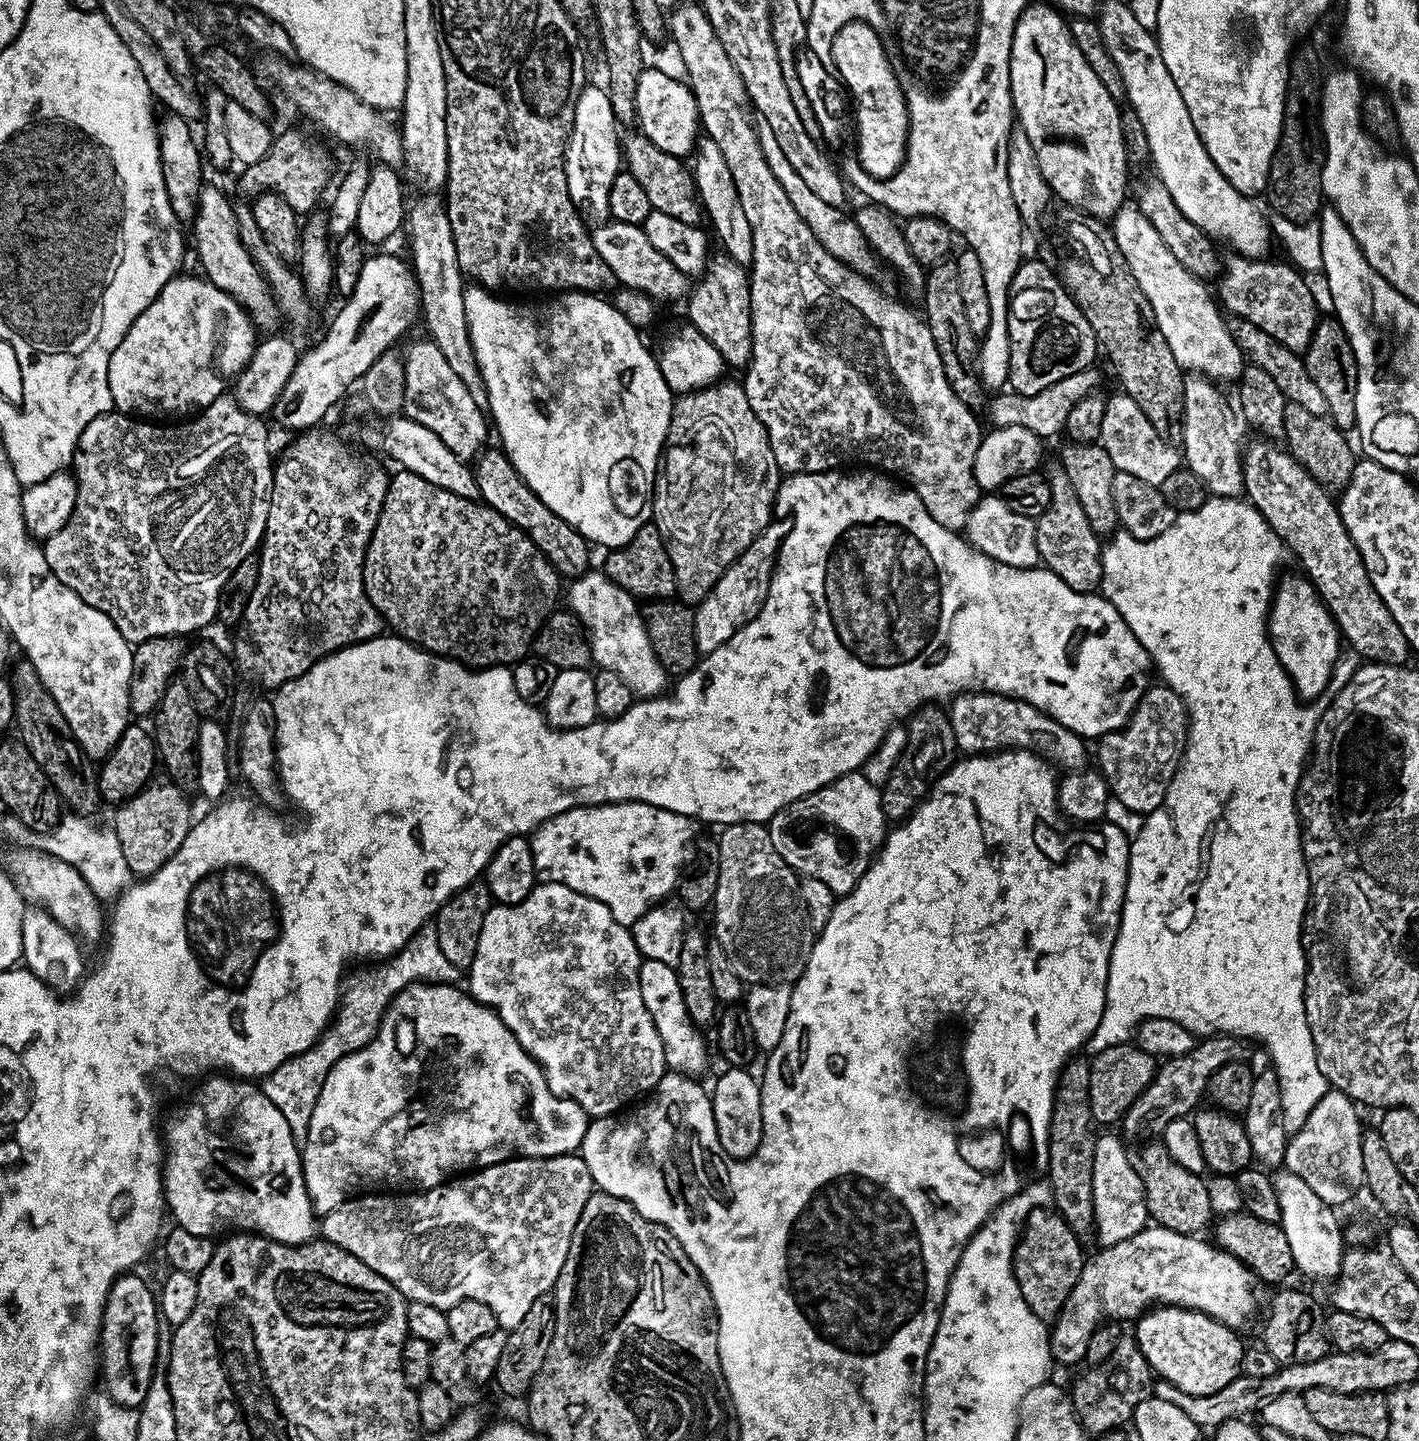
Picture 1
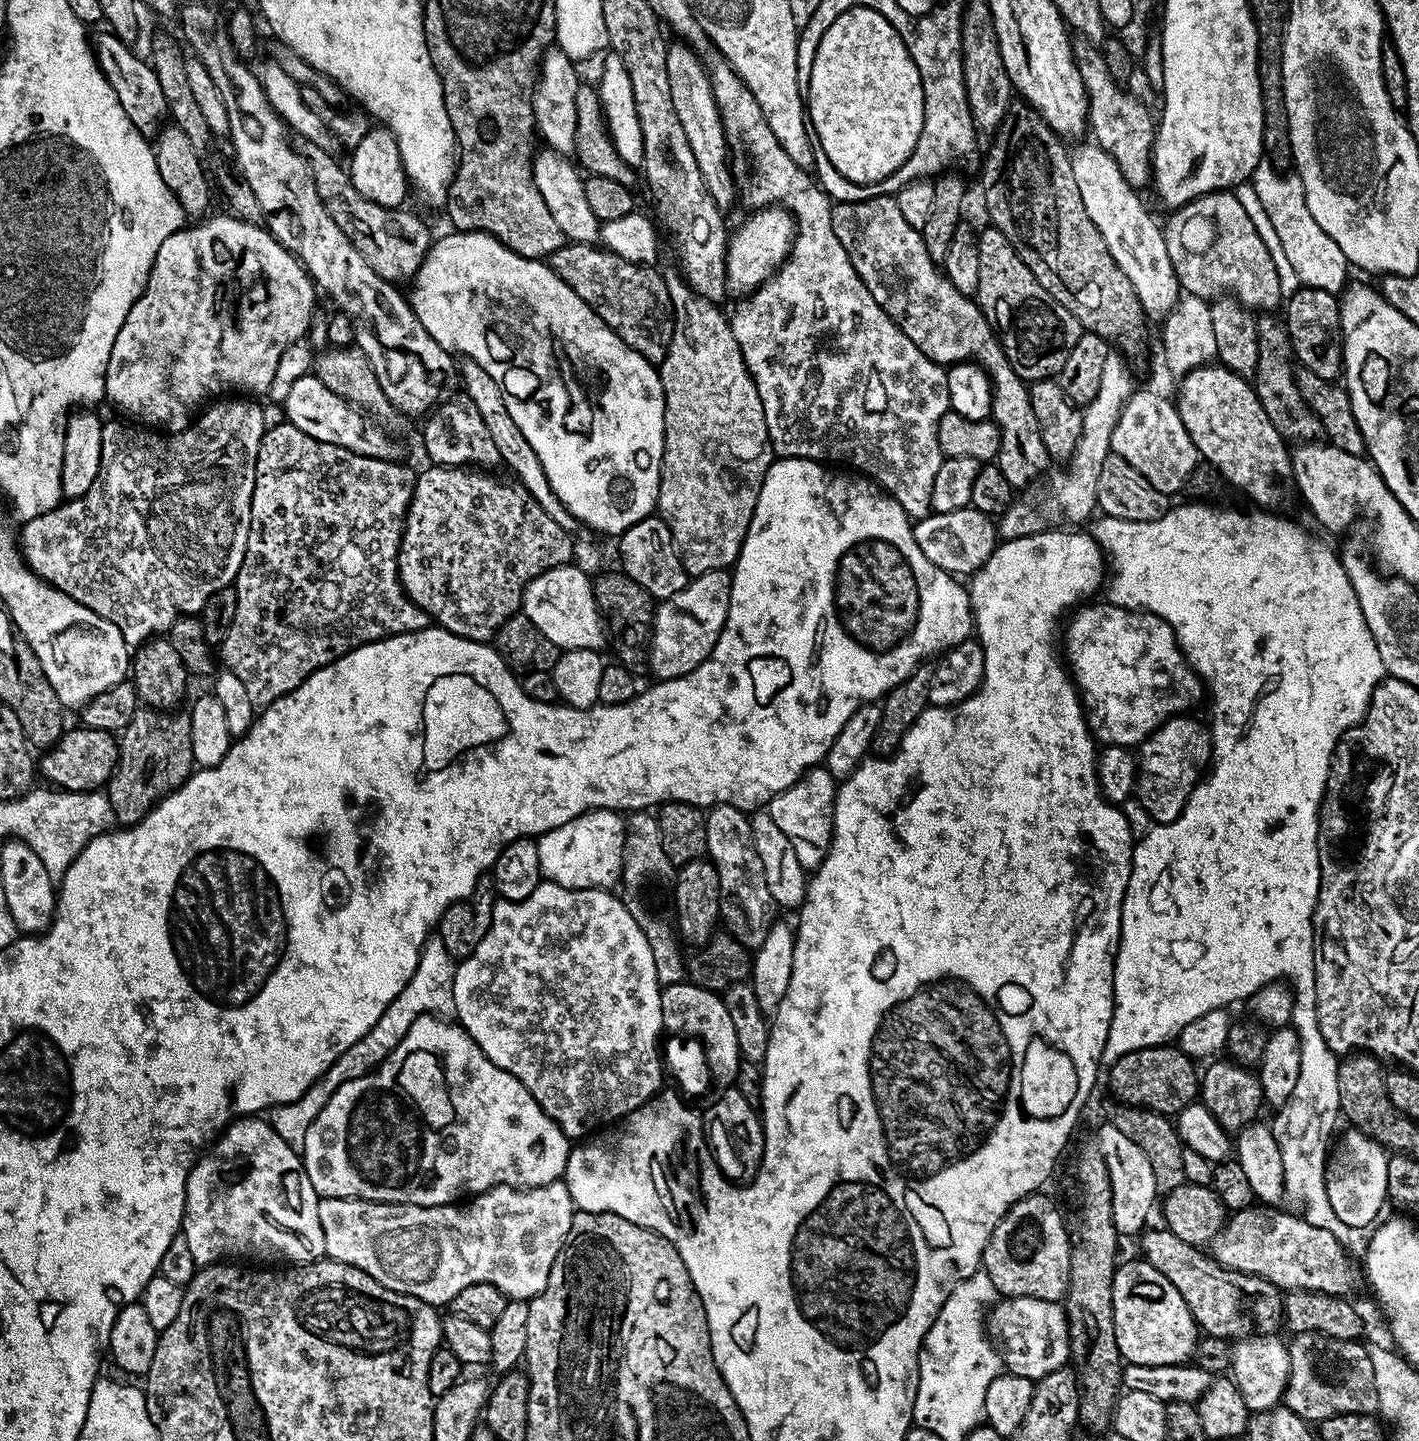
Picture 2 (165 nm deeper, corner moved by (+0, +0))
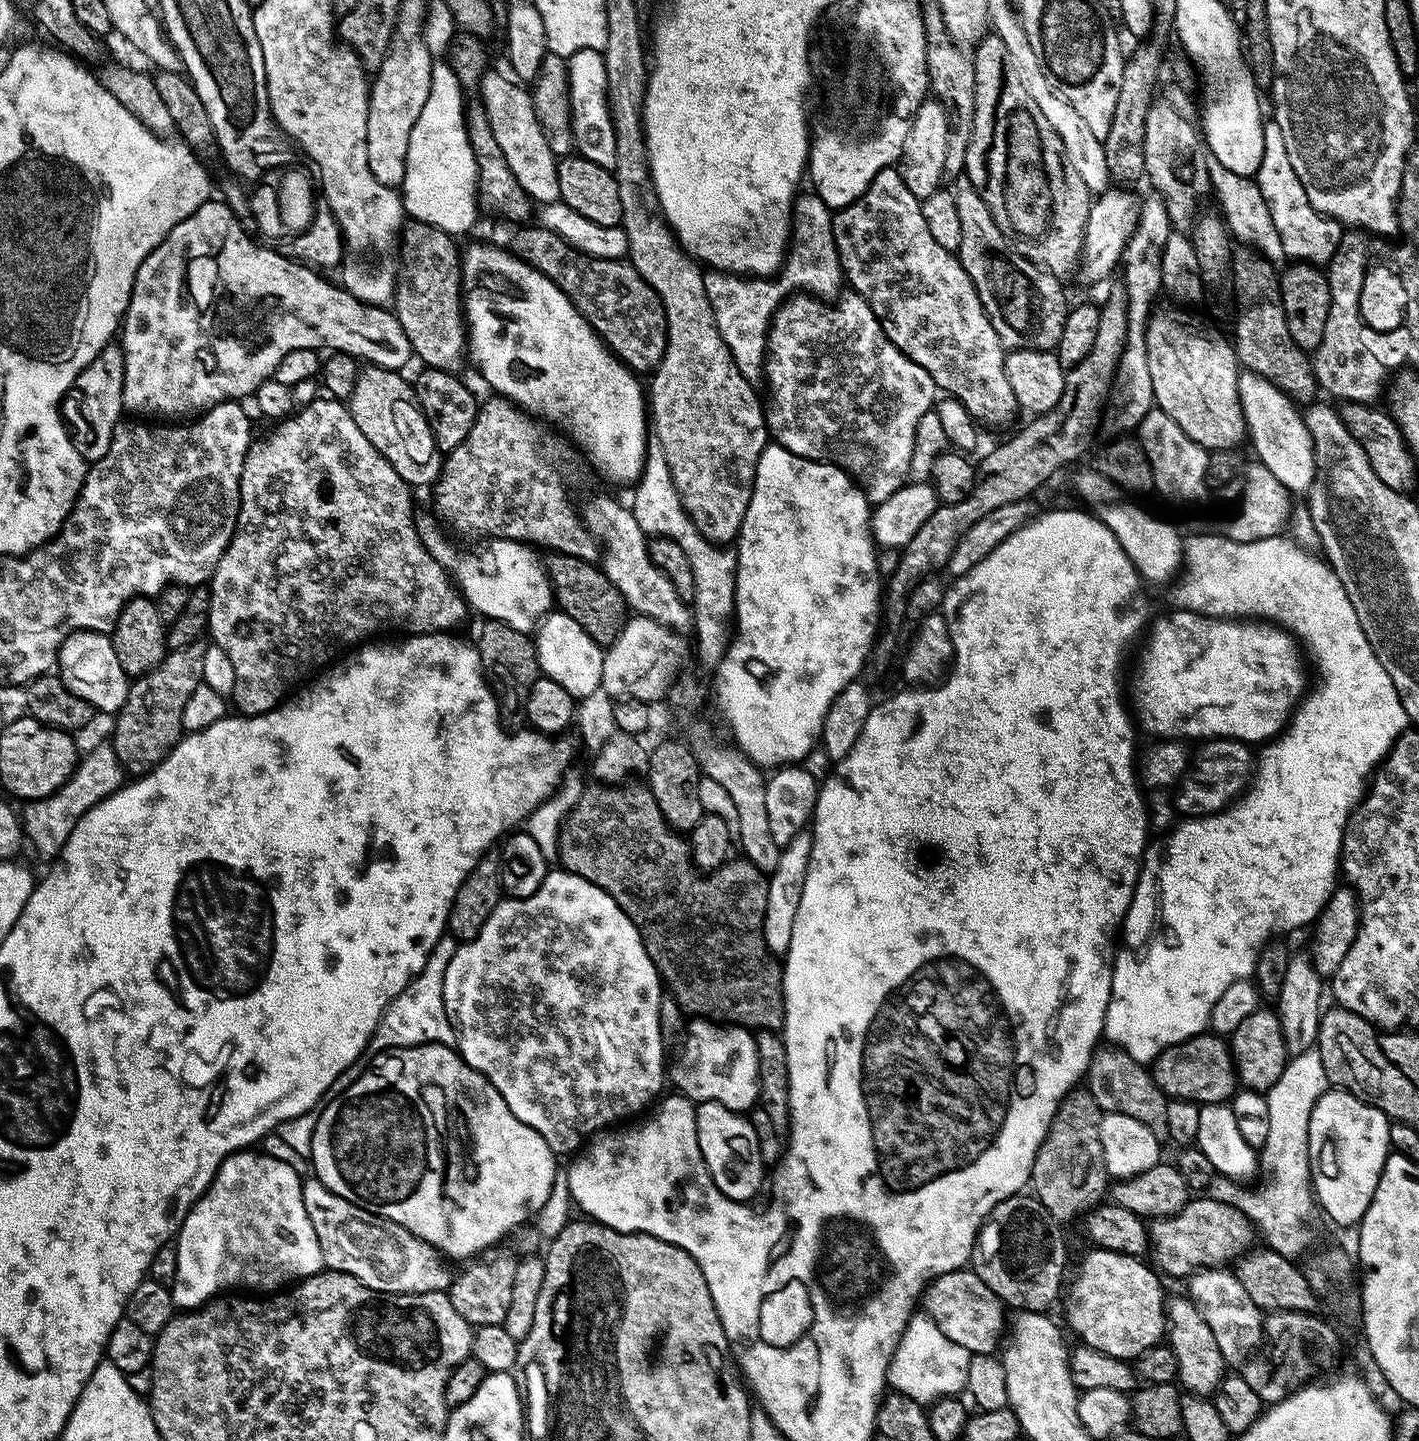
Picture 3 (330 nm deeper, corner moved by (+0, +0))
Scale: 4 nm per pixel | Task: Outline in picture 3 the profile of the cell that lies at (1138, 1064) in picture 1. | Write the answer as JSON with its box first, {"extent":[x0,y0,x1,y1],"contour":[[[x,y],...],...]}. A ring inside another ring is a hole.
{"extent":[1150,1034,1238,1105],"contour":[[[1201,1034],[1192,1036],[1183,1044],[1175,1044],[1162,1054],[1158,1054],[1150,1065],[1152,1078],[1156,1085],[1164,1091],[1165,1096],[1173,1100],[1193,1100],[1198,1105],[1228,1104],[1238,1091],[1236,1078],[1236,1064],[1232,1060],[1232,1049],[1229,1041],[1223,1036],[1215,1034]]]}

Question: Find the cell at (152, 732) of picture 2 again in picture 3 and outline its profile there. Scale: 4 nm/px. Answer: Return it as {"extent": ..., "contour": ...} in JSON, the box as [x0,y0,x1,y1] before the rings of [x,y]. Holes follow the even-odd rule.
{"extent":[110,639,208,777],"contour":[[[203,639],[194,641],[190,646],[171,649],[158,667],[144,676],[135,677],[129,683],[128,697],[119,712],[115,713],[116,725],[113,726],[112,737],[110,737],[112,748],[118,754],[118,762],[129,777],[144,776],[153,768],[157,768],[170,755],[172,747],[185,735],[182,726],[182,710],[186,710],[186,701],[189,700],[190,694],[194,694],[194,690],[198,690],[198,686],[204,682],[202,661],[206,659],[207,649],[208,644]]]}

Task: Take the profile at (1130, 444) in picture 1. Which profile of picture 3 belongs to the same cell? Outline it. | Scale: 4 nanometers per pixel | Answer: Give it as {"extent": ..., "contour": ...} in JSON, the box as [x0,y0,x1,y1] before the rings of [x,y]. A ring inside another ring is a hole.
{"extent":[1138,406,1209,514],"contour":[[[1155,406],[1148,411],[1138,429],[1138,443],[1150,462],[1157,494],[1186,514],[1194,514],[1207,504],[1209,451],[1194,442],[1168,414]]]}

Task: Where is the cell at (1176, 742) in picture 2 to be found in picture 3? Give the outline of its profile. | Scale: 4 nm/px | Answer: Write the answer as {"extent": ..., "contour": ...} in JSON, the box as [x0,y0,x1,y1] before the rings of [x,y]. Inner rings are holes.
{"extent":[1174,738,1254,818],"contour":[[[1213,738],[1203,741],[1197,748],[1200,749],[1197,752],[1195,749],[1194,759],[1184,779],[1174,788],[1174,808],[1184,818],[1212,816],[1216,812],[1223,812],[1247,789],[1254,775],[1254,752],[1243,740]]]}

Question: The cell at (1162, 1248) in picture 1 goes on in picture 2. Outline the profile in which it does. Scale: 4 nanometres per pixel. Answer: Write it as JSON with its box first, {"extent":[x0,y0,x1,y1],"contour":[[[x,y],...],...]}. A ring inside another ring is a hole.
{"extent":[986,1296,1070,1382],"contour":[[[1013,1296],[1001,1299],[995,1305],[995,1312],[996,1316],[987,1317],[986,1324],[989,1329],[996,1328],[997,1334],[1000,1335],[998,1351],[1002,1357],[1003,1367],[1011,1375],[1035,1382],[1046,1378],[1046,1374],[1054,1374],[1054,1370],[1069,1363],[1070,1337],[1063,1303],[1042,1298]]]}

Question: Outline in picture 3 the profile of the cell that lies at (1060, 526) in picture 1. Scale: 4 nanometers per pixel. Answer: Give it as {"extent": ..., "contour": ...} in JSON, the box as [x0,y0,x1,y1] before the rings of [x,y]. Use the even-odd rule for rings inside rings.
{"extent":[832,167,1018,420],"contour":[[[895,167],[881,170],[864,195],[833,215],[832,229],[847,283],[874,310],[886,338],[906,358],[918,362],[941,393],[963,402],[973,420],[1012,420],[1018,416],[1014,390],[1006,378],[1006,349],[984,312],[971,278],[953,253],[934,242],[926,218],[922,218],[920,201],[906,190],[899,171]]]}

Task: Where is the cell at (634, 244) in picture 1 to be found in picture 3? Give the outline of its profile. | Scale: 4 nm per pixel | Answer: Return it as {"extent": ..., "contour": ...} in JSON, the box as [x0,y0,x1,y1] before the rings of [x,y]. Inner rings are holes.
{"extent":[478,70,560,205],"contour":[[[488,70],[480,77],[478,85],[479,103],[490,122],[490,130],[494,130],[494,142],[498,142],[502,155],[506,157],[506,166],[510,166],[514,178],[518,178],[518,186],[522,186],[537,205],[555,204],[560,200],[556,173],[558,158],[550,150],[546,134],[542,134],[542,126],[538,126],[529,89],[505,76]]]}

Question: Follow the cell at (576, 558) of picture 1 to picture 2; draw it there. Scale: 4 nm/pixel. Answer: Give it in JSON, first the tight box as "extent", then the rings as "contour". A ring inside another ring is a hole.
{"extent":[424,398,501,470],"contour":[[[466,398],[446,400],[433,407],[426,416],[428,421],[424,424],[424,452],[432,459],[429,461],[436,466],[475,466],[480,470],[492,470],[495,464],[499,465],[501,458],[498,446],[494,446],[490,430],[486,430],[486,421],[482,419],[482,414],[478,414],[478,406]]]}

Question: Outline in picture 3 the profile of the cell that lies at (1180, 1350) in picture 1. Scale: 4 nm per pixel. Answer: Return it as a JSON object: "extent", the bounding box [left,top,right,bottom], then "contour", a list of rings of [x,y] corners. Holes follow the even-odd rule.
{"extent":[1066,1246,1166,1361],"contour":[[[1099,1246],[1091,1250],[1093,1252],[1088,1252],[1081,1258],[1080,1265],[1076,1268],[1076,1277],[1073,1278],[1072,1285],[1070,1280],[1066,1288],[1068,1324],[1089,1348],[1119,1360],[1135,1361],[1136,1357],[1161,1343],[1166,1336],[1166,1295],[1164,1296],[1164,1288],[1160,1285],[1161,1277],[1151,1267],[1148,1269],[1143,1264],[1143,1259],[1108,1252]]]}

